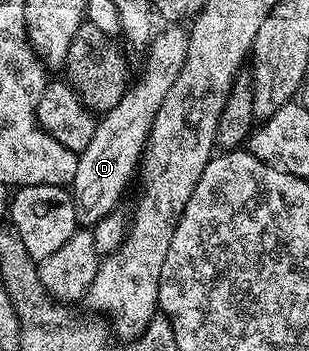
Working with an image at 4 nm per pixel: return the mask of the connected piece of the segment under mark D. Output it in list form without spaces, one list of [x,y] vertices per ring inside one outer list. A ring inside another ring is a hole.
[[[163,24],[144,51],[146,63],[142,67],[142,78],[135,85],[133,82],[120,103],[116,103],[112,111],[101,114],[100,120],[95,124],[92,143],[88,143],[84,152],[78,154],[76,175],[69,186],[79,226],[92,227],[100,223],[104,215],[119,208],[118,200],[121,199],[130,176],[133,173],[135,176],[139,168],[150,128],[156,119],[156,111],[160,111],[160,103],[164,103],[168,91],[172,91],[172,83],[176,83],[184,68],[184,59],[188,59],[189,38],[185,24]]]

